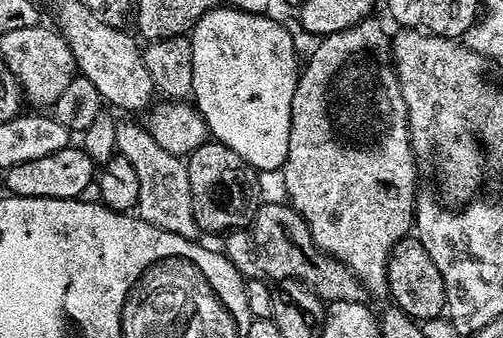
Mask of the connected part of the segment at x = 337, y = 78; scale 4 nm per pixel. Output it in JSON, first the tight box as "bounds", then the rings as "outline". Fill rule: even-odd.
{"bounds":[281,18,418,297],"outline":[[[367,18],[348,30],[340,30],[336,34],[319,39],[318,49],[305,61],[298,77],[296,94],[292,94],[292,118],[288,134],[288,154],[281,170],[284,182],[287,183],[288,203],[304,218],[308,230],[314,239],[314,245],[327,256],[333,256],[345,268],[357,276],[371,297],[387,295],[386,266],[390,260],[390,252],[402,239],[411,235],[414,228],[414,205],[418,184],[418,168],[414,147],[410,145],[410,119],[402,93],[402,83],[398,81],[398,69],[392,59],[392,40],[382,29],[382,24],[375,18]]]}

